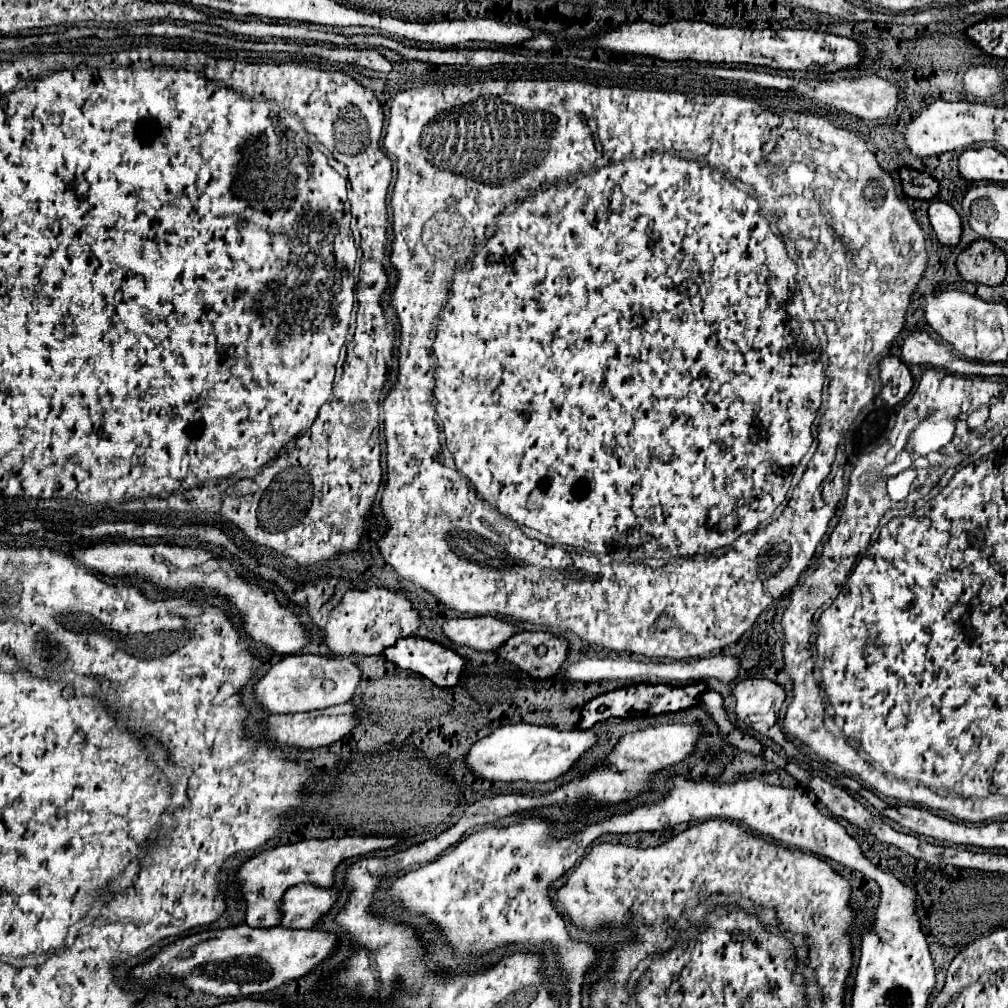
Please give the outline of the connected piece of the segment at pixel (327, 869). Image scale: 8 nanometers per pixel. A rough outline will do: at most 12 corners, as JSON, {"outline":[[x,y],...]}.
{"outline":[[395,838],[281,844],[247,858],[237,882],[249,926],[277,926],[283,892],[329,888],[345,858]]}

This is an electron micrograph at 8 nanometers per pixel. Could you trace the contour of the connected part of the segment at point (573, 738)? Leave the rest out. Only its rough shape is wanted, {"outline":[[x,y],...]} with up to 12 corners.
{"outline":[[501,726],[465,766],[487,780],[549,782],[597,742],[591,730]]}

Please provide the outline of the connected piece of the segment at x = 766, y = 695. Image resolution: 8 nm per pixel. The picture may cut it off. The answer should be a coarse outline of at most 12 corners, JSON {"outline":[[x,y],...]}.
{"outline":[[747,678],[733,688],[735,714],[747,724],[785,690],[767,678]]}

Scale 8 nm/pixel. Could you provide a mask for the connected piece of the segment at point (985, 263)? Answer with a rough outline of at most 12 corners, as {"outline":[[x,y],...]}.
{"outline":[[975,240],[959,254],[967,282],[997,286],[1007,258],[993,242]]}

